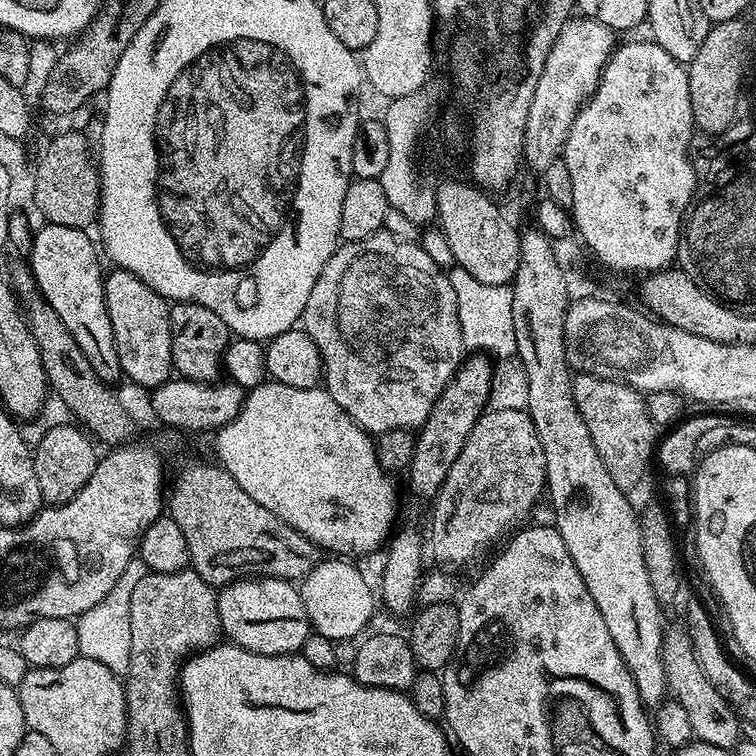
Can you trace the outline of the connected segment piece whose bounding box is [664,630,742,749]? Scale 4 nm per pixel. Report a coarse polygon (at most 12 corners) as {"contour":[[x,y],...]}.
{"contour":[[687,631],[665,635],[671,699],[693,737],[735,749],[737,709],[698,666]]}

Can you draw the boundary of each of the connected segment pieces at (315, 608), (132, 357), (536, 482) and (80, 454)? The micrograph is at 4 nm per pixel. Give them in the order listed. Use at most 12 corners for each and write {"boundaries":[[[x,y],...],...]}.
{"boundaries":[[[344,558],[298,584],[311,631],[355,641],[371,622],[373,585]],[[125,268],[104,297],[121,373],[173,379],[169,301]],[[526,410],[485,411],[431,505],[431,555],[482,559],[545,492]],[[72,422],[45,428],[34,474],[45,505],[90,482],[97,445]]]}

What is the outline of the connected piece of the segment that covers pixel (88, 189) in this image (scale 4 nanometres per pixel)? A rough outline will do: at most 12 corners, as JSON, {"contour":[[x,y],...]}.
{"contour":[[80,132],[49,139],[32,200],[49,224],[91,229],[100,169]]}

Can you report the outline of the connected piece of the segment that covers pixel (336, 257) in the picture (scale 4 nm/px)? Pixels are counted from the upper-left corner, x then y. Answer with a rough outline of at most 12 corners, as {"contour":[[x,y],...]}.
{"contour":[[341,243],[302,331],[369,434],[419,430],[466,356],[419,243]]}

